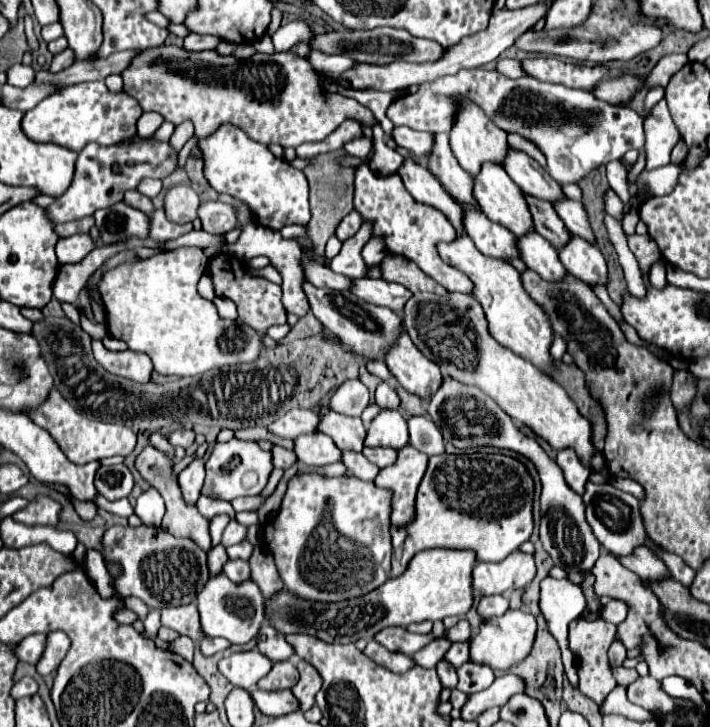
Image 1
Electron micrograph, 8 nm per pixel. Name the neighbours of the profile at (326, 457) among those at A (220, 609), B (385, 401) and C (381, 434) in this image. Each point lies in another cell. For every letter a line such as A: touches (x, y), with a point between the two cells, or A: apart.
A: apart
B: apart
C: apart

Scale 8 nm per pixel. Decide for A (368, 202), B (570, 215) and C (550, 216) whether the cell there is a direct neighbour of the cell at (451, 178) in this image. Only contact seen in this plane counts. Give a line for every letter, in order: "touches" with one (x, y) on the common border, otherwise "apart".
A: apart
B: apart
C: apart

